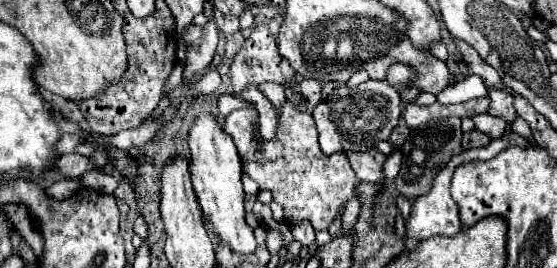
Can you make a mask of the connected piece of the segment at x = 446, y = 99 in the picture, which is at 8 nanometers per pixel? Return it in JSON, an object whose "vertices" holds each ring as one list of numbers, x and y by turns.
{"vertices":[[469,75,461,81,457,81,455,85,449,85,447,89,437,93,439,103,461,103,461,101,469,101,469,99,477,99,477,97,487,97,487,89,483,85,483,81,479,81,479,77]]}

